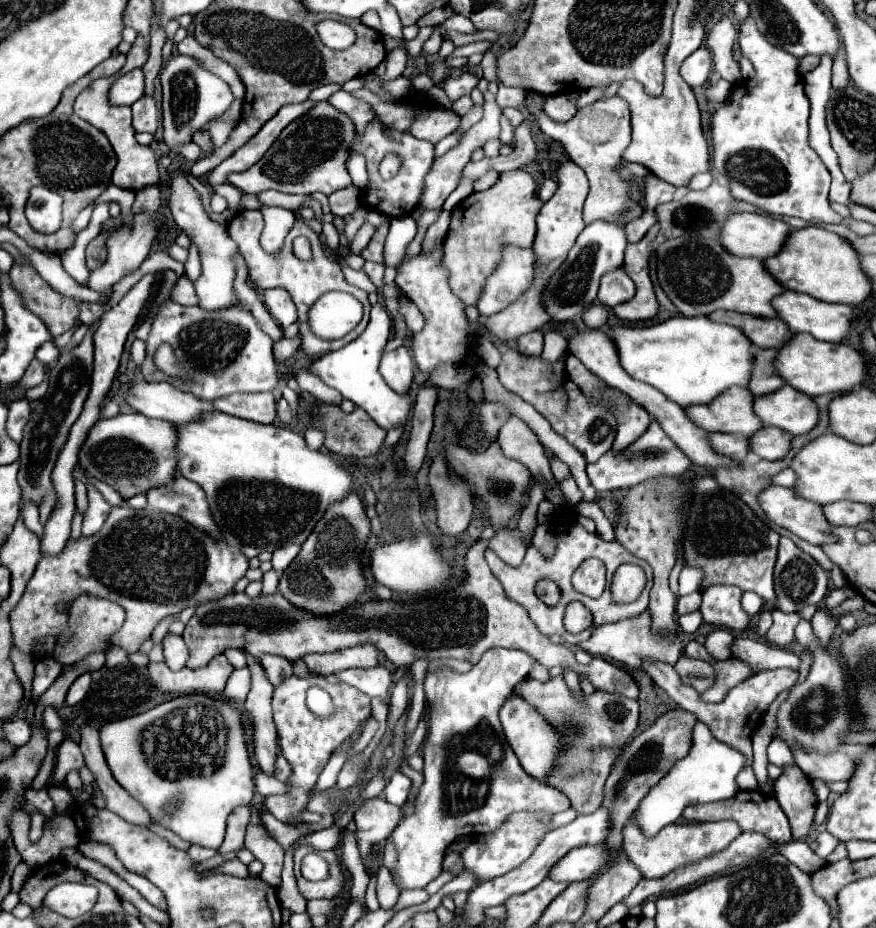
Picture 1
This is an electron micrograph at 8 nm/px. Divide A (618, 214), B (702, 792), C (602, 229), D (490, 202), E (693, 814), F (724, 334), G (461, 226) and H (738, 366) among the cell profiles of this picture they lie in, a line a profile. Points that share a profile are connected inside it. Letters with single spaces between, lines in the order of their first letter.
A
B
C
D G
E
F H

